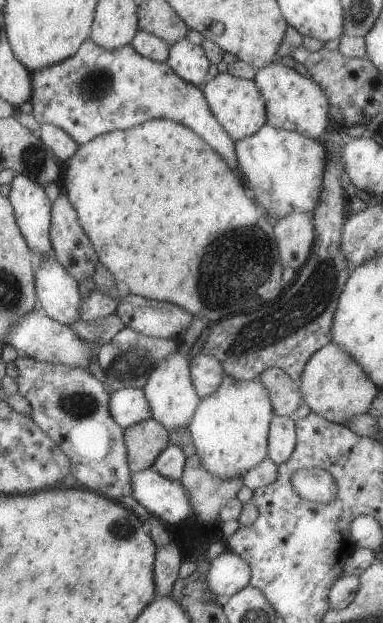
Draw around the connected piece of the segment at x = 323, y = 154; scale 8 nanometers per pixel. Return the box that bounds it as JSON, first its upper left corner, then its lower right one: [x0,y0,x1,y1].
[235,123,328,221]

